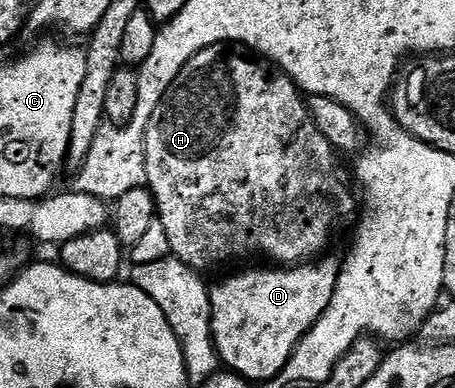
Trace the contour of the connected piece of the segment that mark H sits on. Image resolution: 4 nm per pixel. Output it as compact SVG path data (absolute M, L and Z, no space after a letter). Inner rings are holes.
M222 44L208 46L199 51L185 65L183 72L174 80L173 87L165 94L162 102L150 116L145 134L145 164L148 189L153 191L157 201L159 225L166 229L170 240L172 257L192 267L197 272L209 270L212 266L225 266L236 258L249 258L252 254L262 254L273 264L301 264L306 260L317 260L326 253L325 245L337 226L337 214L345 214L353 206L353 194L345 183L345 174L337 167L338 151L317 127L317 121L309 110L306 95L284 70L272 62L258 56L248 46Z

